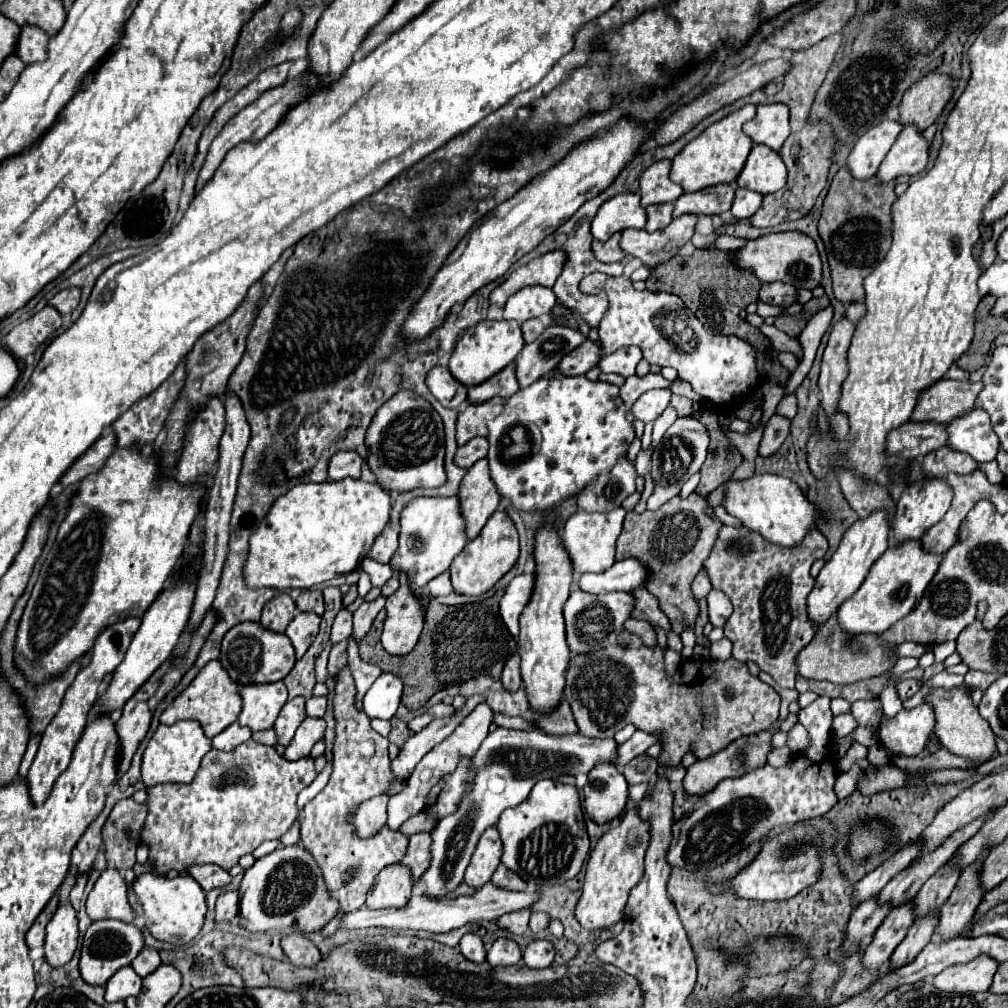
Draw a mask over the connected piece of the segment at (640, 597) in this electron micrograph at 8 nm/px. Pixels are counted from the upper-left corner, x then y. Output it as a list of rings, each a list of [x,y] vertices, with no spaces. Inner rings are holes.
[[[633,589],[631,595],[635,597],[635,609],[631,611],[631,617],[653,621],[653,623],[661,625],[665,631],[671,629],[671,623],[669,623],[667,615],[659,609],[655,597],[651,593],[647,593],[647,589]]]

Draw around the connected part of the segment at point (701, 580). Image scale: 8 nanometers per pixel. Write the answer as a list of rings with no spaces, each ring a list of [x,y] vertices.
[[[701,571],[701,573],[695,577],[695,581],[693,581],[693,593],[695,593],[697,601],[701,601],[703,597],[707,597],[709,591],[711,591],[711,583],[707,581],[707,575]]]

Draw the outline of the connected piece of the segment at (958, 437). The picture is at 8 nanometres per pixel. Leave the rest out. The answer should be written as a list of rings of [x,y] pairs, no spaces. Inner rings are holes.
[[[983,409],[957,417],[947,425],[949,447],[969,453],[977,463],[993,461],[999,451],[999,439],[993,433],[991,421]]]

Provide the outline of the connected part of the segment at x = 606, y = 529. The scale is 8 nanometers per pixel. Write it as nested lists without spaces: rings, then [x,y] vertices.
[[[619,507],[619,509],[613,509],[611,513],[587,513],[587,511],[577,511],[575,515],[571,515],[567,521],[565,521],[565,527],[563,527],[563,545],[565,549],[569,551],[571,555],[571,561],[573,561],[573,569],[577,573],[587,573],[587,571],[593,571],[593,573],[599,573],[607,567],[611,567],[615,563],[615,541],[621,533],[621,527],[623,527],[623,519],[625,519],[625,509]]]

